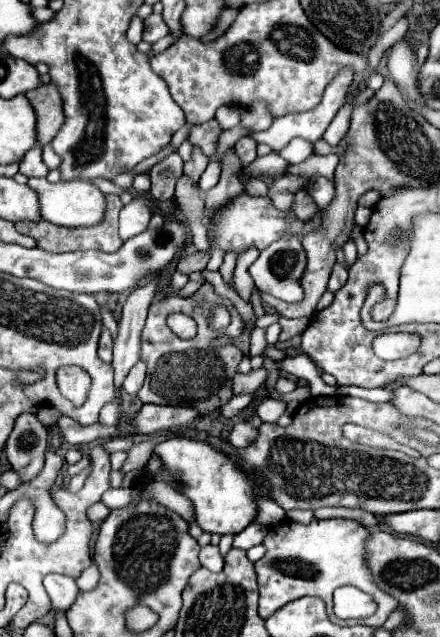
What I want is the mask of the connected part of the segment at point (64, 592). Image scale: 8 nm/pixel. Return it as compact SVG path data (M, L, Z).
M48 575L44 579L44 587L52 599L52 611L68 611L68 607L74 603L76 595L80 593L76 579L68 575Z

